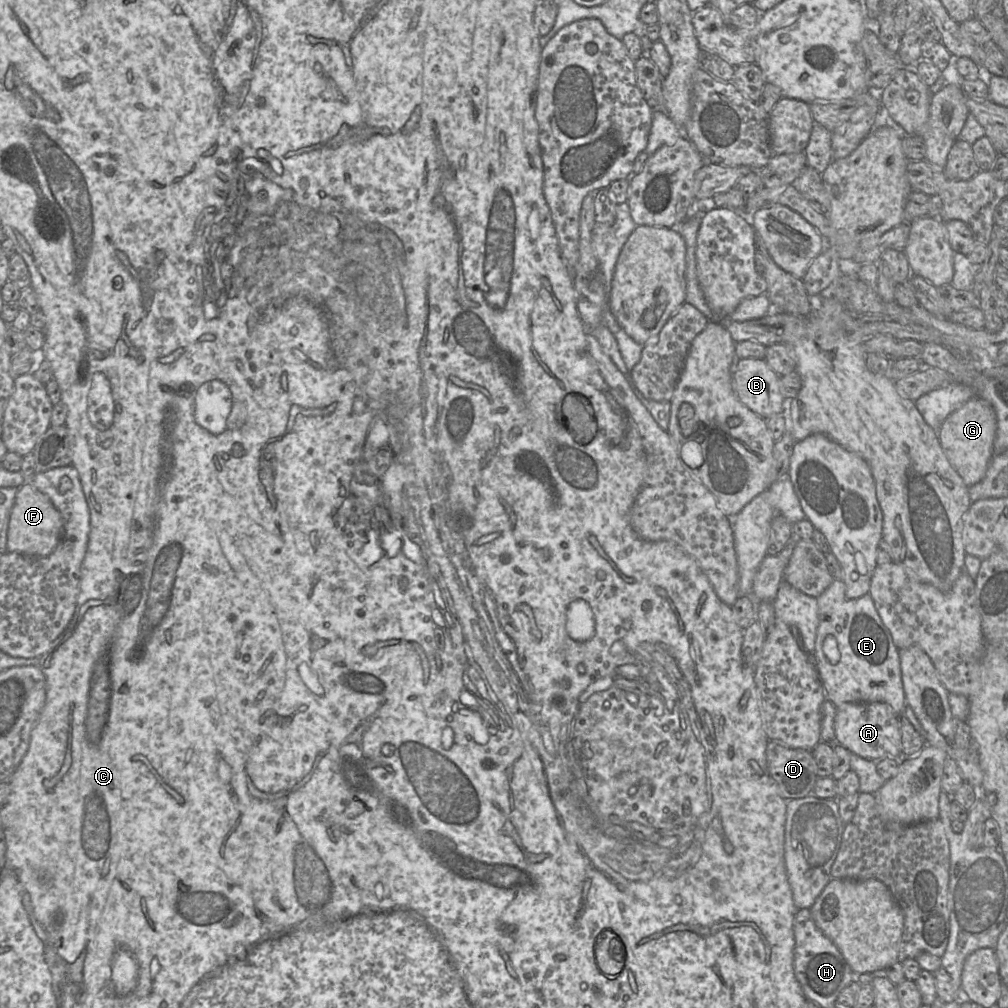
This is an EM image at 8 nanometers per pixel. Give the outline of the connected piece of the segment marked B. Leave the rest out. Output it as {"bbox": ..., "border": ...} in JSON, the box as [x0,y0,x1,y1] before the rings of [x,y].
{"bbox":[732,358,784,419],"border":[[[741,358],[734,363],[732,386],[739,401],[764,419],[784,412],[780,376],[764,359]]]}

